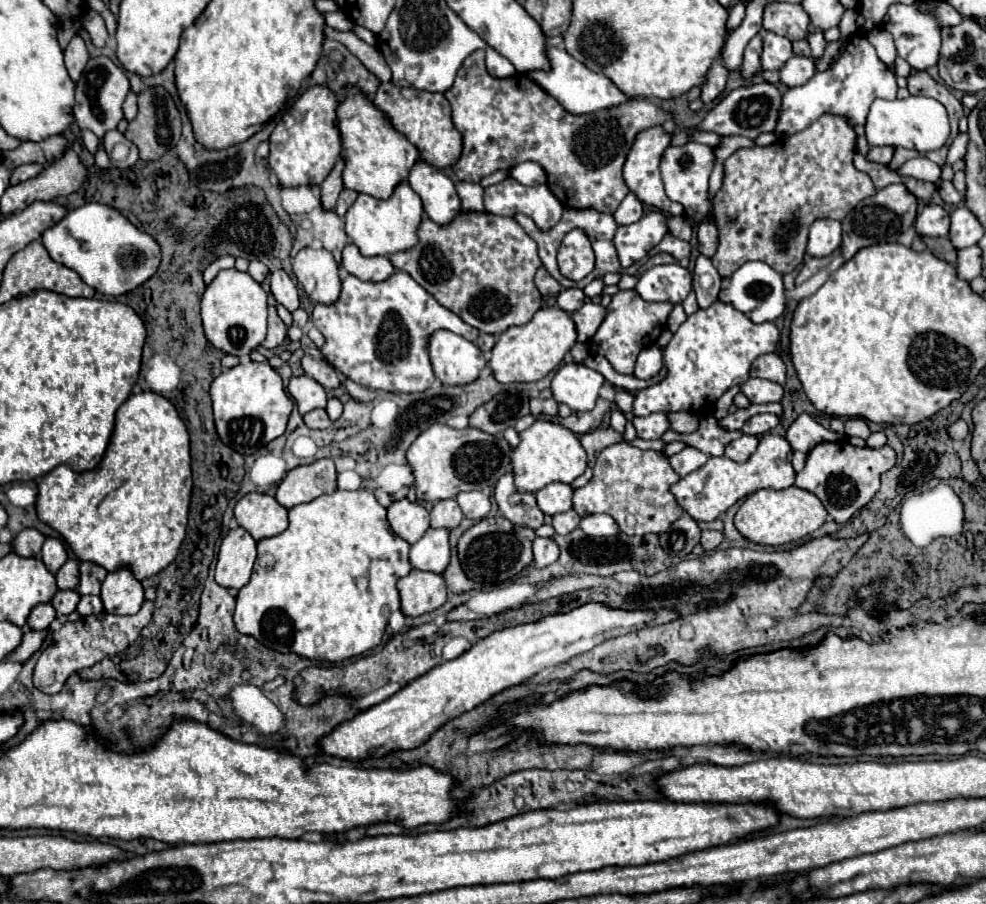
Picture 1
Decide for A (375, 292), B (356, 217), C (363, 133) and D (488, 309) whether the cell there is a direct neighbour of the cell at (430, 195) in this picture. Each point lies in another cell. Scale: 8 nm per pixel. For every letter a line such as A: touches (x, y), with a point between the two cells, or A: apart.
A: apart
B: touches (418, 196)
C: touches (410, 170)
D: touches (442, 224)

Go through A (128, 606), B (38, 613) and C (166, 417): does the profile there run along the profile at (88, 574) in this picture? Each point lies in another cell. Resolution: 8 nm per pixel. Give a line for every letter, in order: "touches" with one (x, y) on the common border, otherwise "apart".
A: touches (102, 583)
B: apart
C: touches (96, 564)

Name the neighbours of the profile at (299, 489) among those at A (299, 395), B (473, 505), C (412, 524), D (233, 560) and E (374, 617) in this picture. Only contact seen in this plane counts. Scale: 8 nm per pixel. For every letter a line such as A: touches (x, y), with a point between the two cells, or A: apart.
A: apart
B: apart
C: apart
D: apart
E: touches (311, 500)

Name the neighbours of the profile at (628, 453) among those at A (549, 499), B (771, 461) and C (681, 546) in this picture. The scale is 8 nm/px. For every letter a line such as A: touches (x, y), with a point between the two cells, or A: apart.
A: touches (572, 498)
B: touches (675, 496)
C: touches (672, 524)

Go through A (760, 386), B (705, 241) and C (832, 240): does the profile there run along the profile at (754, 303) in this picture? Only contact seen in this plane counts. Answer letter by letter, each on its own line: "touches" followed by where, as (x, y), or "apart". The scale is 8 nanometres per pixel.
A: apart
B: apart
C: apart

